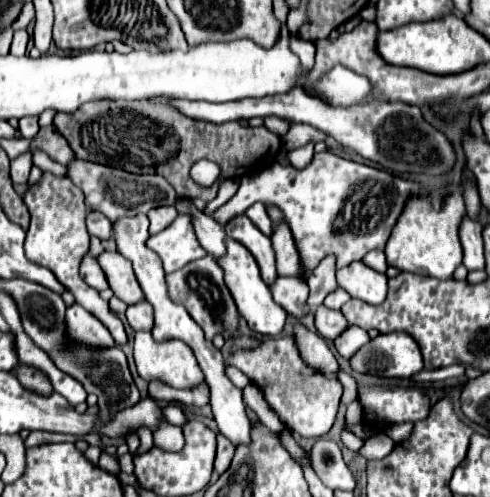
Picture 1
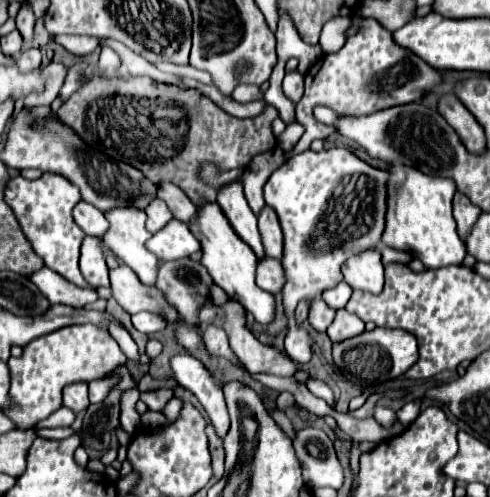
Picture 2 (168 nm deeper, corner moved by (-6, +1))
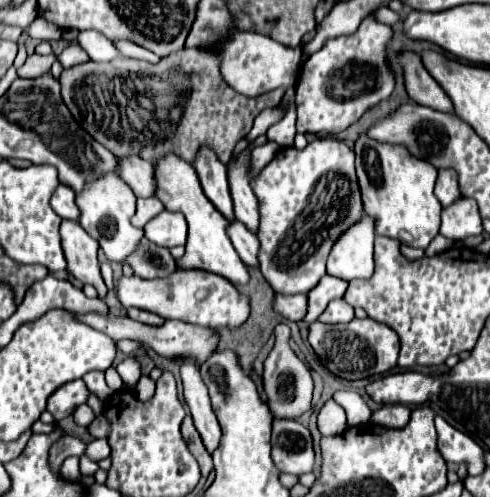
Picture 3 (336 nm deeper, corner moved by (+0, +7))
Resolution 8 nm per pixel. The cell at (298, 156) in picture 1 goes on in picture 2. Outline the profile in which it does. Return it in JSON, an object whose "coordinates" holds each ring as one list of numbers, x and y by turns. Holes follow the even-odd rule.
{"coordinates":[[358,16,356,22,360,30,346,40,342,50,322,56,312,68,308,68,306,90,302,100,296,104,296,120,306,128,306,132,296,148,286,153,287,159,308,150,312,140,324,140,326,136,336,132,336,126,326,126,314,118,316,106,326,106,338,116,368,116,384,108,420,100,430,86,440,82,440,74,424,60,416,58,416,54,412,54,410,50,398,46,392,38,392,32,384,30,384,26,376,22,376,18]]}

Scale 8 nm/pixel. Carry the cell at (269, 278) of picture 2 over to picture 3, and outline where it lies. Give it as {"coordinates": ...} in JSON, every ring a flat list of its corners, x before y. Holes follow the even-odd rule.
{"coordinates":[[230,222,228,236,240,256,240,260,248,268,258,268,258,252,260,252,260,242,258,236,254,236,242,222]]}

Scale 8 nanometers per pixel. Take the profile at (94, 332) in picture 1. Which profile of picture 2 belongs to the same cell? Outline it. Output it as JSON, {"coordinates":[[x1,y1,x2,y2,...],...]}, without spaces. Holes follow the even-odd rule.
{"coordinates":[[66,326,56,332,34,338,22,348,22,356,8,358,10,370,10,402,12,406,4,414,14,422,18,430,34,428,40,420,48,418,62,406,62,388,72,382,92,382,110,376,118,366,126,364,126,356,108,330,96,330,96,326]]}

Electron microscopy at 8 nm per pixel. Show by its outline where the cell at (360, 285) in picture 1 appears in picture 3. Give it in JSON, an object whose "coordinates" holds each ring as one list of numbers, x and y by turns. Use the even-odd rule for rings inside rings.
{"coordinates":[[364,216,358,224,354,224,350,230,346,230,334,244,334,248,328,256,328,274,348,280,348,282,354,278,368,280,374,274,374,238,376,238,374,220,370,216]]}

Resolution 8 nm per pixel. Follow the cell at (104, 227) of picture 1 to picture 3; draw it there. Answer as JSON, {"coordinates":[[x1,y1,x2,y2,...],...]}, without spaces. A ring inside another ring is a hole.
{"coordinates":[[64,184,58,186,58,190,54,192,52,200,50,200,54,212,60,216,60,218,66,218,66,220,78,220,80,212,78,212,78,206,76,206,76,192]]}

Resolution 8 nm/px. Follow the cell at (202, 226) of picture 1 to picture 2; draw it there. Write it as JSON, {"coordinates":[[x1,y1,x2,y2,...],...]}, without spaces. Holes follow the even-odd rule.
{"coordinates":[[160,182,158,190,156,190,156,196,168,204,168,208,174,214,176,220,190,222,190,218,196,216,196,206,178,186,174,186,170,182]]}

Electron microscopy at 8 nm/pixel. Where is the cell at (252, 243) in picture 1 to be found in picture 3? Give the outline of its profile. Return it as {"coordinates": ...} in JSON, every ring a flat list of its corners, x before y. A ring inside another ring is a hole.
{"coordinates":[[200,148,194,168,200,176,200,184,208,200,218,208,218,212,224,218,236,220,234,202,232,202,230,184,228,184,228,168,216,158,216,154,210,148]]}

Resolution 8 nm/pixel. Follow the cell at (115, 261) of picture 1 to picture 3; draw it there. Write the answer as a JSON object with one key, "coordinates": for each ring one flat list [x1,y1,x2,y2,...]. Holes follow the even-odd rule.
{"coordinates":[[176,270,172,276,158,278,158,280,144,280,134,274,120,276,116,296,124,308,136,306,154,312,166,320,174,318,174,320,182,320,206,328,236,330,246,322,250,314,248,298,242,292,238,292,238,288,232,282,204,270]]}

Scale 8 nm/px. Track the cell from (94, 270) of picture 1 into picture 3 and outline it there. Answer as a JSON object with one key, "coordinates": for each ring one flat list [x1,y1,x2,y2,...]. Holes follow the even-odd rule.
{"coordinates":[[62,220,60,232,70,274,82,284,92,284,98,290,98,296,104,298,106,284,100,276,98,242,90,234,86,234,86,230,74,220]]}

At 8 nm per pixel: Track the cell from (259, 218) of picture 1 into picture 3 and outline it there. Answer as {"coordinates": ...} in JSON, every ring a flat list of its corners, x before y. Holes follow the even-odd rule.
{"coordinates":[[266,142,264,146,256,146,250,150,250,170,248,170,248,176,254,178,278,152,278,144,276,142]]}

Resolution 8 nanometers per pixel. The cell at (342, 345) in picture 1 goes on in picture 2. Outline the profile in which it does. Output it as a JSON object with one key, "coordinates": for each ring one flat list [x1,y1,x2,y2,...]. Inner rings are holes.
{"coordinates":[[340,308,340,310,336,312,334,322,332,322,332,324,328,326,328,330,326,330,326,334,330,336,332,342,340,342,340,340,344,340,344,338,352,338,352,336,362,334,362,332,364,332,364,322,362,322,358,316,346,312,344,308]]}

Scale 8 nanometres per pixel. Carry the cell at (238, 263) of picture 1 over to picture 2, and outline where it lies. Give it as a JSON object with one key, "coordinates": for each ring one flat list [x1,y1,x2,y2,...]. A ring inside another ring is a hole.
{"coordinates":[[204,202,196,206,198,214,190,222,190,232,200,240,202,244,202,258,200,264,208,270,210,278,234,300,238,300,246,312,252,312,254,318,260,324,268,324,274,318,274,296,268,294,266,290,258,288,254,278,256,278,256,254,248,250,248,244,232,230,228,218,220,210,216,202]]}

